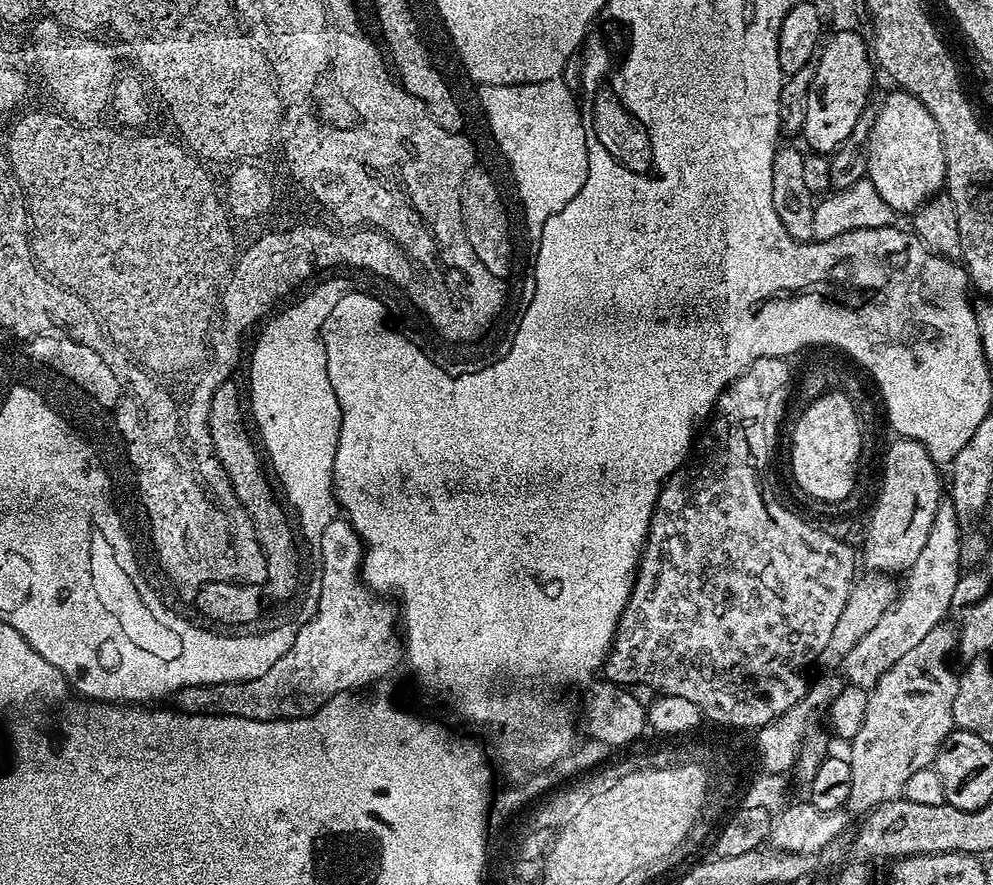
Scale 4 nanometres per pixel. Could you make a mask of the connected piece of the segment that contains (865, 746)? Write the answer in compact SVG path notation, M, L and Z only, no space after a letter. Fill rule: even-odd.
M945 622L934 626L922 642L912 649L878 682L868 693L868 705L865 717L862 718L861 729L850 741L852 749L846 752L850 762L850 774L854 774L854 782L850 782L850 798L846 805L849 813L863 814L882 802L901 799L904 795L906 781L917 770L933 767L938 750L944 739L954 731L952 711L954 710L954 694L958 694L958 676L948 669L948 655L958 648L958 632L951 623Z

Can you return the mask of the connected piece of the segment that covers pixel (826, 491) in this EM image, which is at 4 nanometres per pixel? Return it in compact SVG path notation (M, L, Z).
M827 390L800 414L792 428L792 476L797 486L816 500L837 502L853 495L862 435L850 400L840 391Z

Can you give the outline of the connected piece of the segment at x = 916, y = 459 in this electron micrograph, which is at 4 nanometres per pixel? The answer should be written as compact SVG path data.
M896 438L893 441L884 452L884 477L880 480L880 493L876 496L876 505L873 506L872 517L868 520L864 552L862 548L862 564L876 572L904 574L914 566L918 554L922 554L922 546L926 546L926 538L930 538L930 526L934 526L934 514L938 514L938 506L942 502L942 472L917 440Z

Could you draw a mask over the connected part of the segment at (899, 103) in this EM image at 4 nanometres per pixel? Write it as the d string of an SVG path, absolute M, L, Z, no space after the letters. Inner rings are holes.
M892 90L892 93L875 109L874 126L868 139L867 180L882 194L882 202L897 214L915 213L931 196L944 188L944 151L938 126L910 93Z

